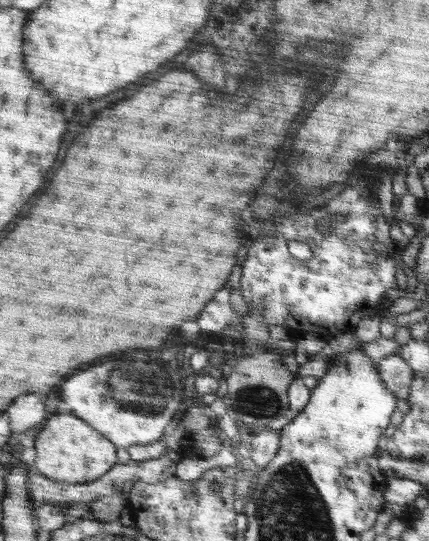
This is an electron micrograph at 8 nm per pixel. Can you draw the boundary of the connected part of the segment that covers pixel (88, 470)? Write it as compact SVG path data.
M70 410L66 414L47 416L32 446L36 449L34 463L38 472L59 483L95 481L118 463L116 445Z

